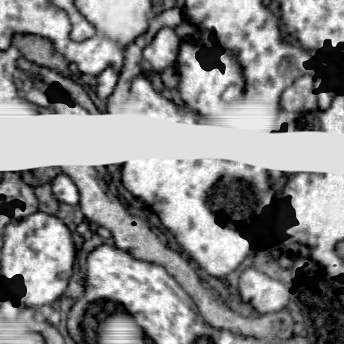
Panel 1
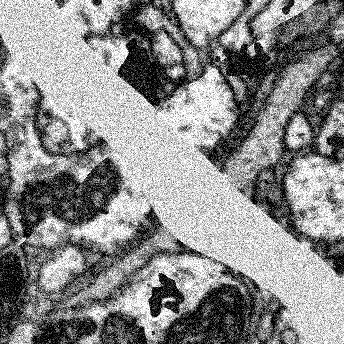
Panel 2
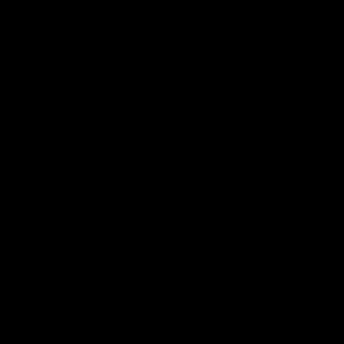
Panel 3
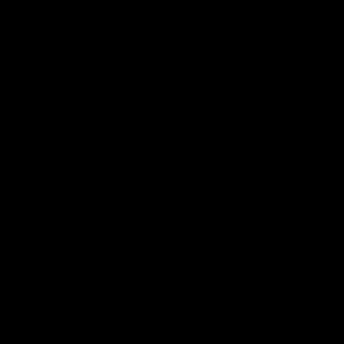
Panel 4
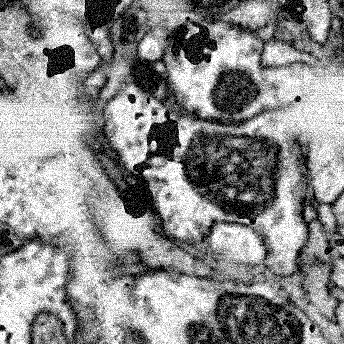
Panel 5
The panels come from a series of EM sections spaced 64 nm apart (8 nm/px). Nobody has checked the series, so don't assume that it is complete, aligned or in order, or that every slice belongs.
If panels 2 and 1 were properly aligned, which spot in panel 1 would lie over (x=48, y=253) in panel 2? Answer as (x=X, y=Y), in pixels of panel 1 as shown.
(x=270, y=268)

